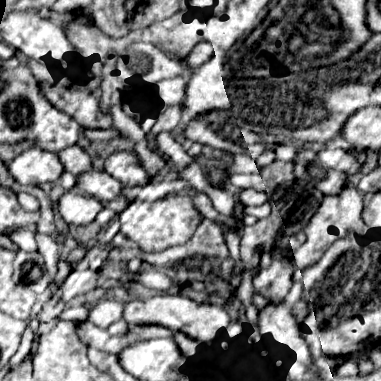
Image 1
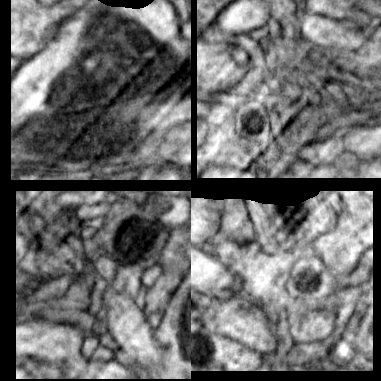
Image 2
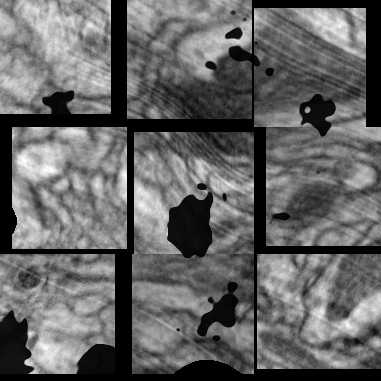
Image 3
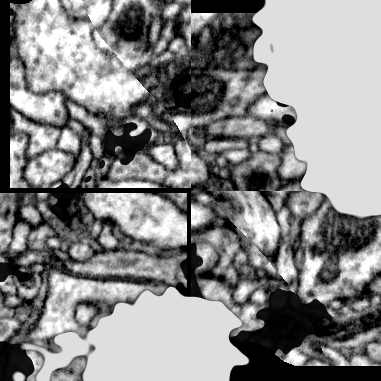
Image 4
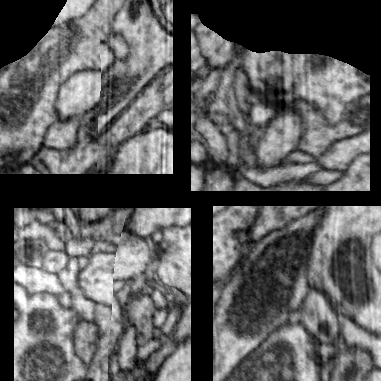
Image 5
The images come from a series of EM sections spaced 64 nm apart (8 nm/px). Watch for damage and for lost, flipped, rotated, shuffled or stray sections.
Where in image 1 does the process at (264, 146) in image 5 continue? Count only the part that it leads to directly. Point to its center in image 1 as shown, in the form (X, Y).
(40, 166)

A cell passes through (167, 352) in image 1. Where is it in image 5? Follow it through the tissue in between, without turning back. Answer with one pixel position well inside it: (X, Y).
(82, 90)

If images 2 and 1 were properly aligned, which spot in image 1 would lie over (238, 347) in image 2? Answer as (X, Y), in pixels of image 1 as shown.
(58, 116)

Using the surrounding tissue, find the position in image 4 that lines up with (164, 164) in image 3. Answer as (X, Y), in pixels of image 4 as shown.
(144, 159)

